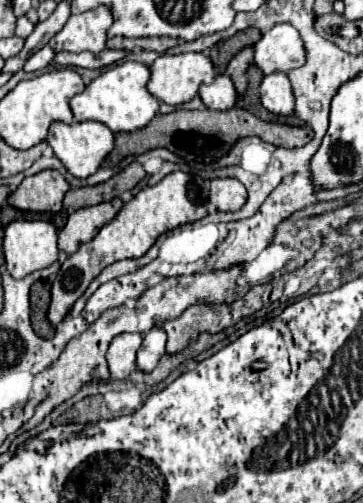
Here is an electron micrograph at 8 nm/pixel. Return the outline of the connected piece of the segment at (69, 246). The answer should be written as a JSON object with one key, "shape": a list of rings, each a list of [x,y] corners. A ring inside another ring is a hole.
{"shape":[[[114,198],[110,202],[102,202],[96,206],[80,208],[68,216],[66,226],[60,230],[58,236],[58,248],[66,254],[74,254],[80,244],[90,242],[98,230],[108,224],[122,208],[122,200]]]}

